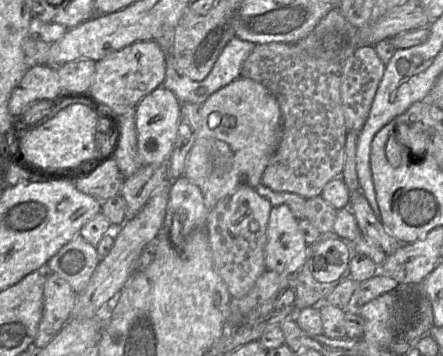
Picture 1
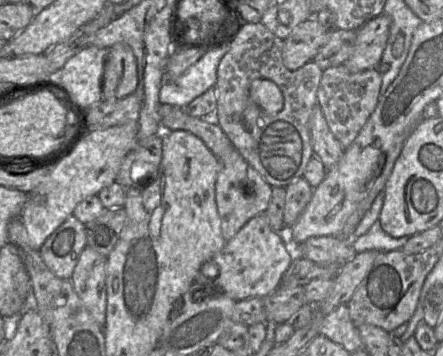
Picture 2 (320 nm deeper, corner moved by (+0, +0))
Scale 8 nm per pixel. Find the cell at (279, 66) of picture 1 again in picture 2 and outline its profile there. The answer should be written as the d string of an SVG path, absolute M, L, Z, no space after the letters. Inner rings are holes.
M261 22L245 23L226 55L220 61L217 71L218 124L235 149L265 179L271 187L286 188L296 179L303 177L307 164L314 156L310 135L310 117L318 103L317 91L323 70L312 60L301 68L288 70L282 60L284 40L274 35ZM256 79L268 79L277 84L284 97L283 109L271 115L250 99L249 89Z

